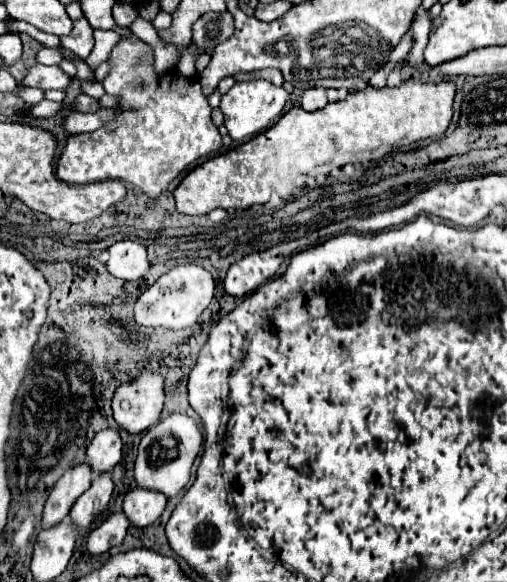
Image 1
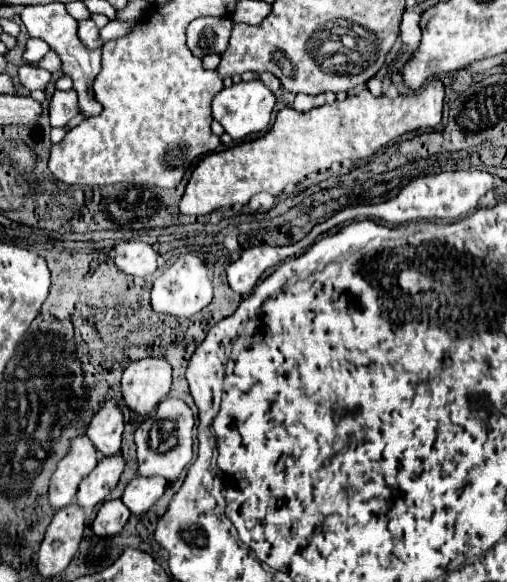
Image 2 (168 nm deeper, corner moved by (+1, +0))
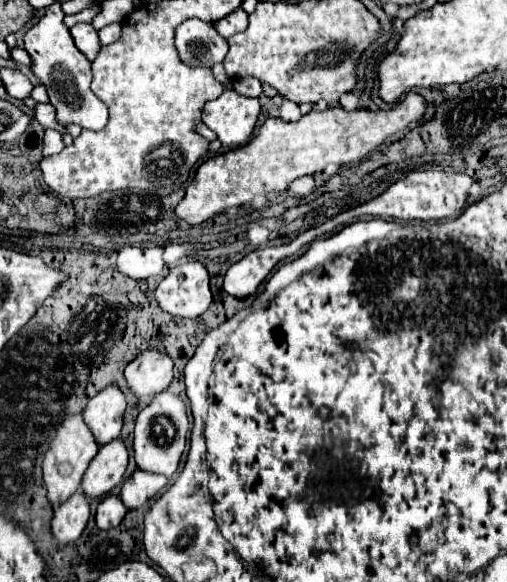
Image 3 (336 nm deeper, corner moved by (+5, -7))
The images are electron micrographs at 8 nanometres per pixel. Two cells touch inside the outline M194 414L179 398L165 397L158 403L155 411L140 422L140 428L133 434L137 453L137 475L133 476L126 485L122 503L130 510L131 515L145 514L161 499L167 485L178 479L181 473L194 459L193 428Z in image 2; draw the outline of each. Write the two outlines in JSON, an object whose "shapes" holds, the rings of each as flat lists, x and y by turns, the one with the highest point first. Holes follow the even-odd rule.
{"shapes":[[[165,397,158,403,155,411,140,422,140,428,133,434,137,453,137,475,163,476,168,483,178,479,181,473,194,459,193,455,193,428,194,414,179,398]],[[133,476,125,487,122,503,131,515,145,514,161,499,167,485,169,483,163,476]]]}

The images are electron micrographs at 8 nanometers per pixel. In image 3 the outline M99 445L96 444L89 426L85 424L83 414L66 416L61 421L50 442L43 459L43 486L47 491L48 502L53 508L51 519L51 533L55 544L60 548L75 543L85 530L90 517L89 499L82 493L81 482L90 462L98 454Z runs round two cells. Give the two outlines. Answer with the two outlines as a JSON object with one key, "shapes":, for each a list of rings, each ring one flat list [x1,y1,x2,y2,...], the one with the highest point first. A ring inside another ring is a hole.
{"shapes":[[[83,414,66,416,61,421,55,432,54,438,50,442,43,459,43,486,47,491,48,502,53,510,70,499,74,492,81,488,82,478,88,470,90,462,98,454,99,445,96,444,94,436,90,432,89,426,85,424]],[[79,489,74,492,70,499,53,510,51,533,53,539,55,539,55,544,60,548,64,548,75,543,82,536,89,517,89,499]]]}

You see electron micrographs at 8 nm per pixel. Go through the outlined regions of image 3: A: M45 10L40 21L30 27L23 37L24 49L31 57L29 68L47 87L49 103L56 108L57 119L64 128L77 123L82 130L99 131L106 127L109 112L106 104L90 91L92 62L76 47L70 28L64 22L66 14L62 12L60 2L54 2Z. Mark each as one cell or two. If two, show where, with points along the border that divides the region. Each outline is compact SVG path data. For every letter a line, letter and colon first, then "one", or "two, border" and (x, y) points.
A: one

